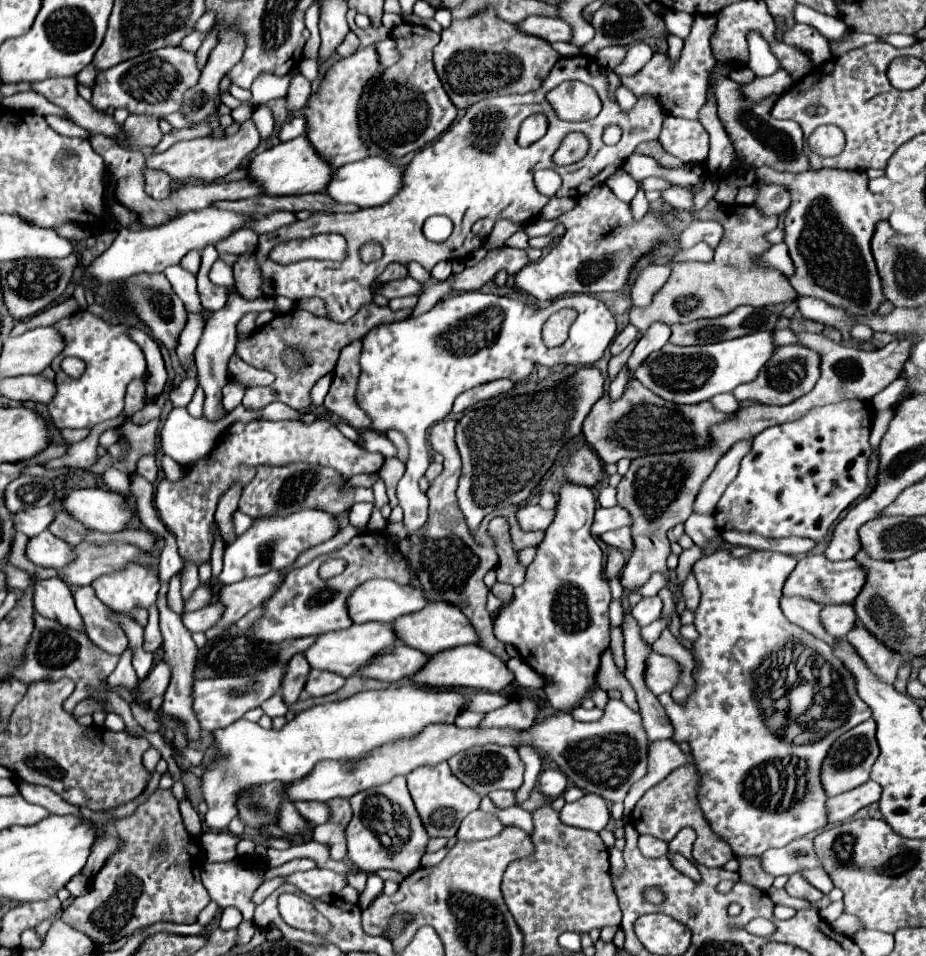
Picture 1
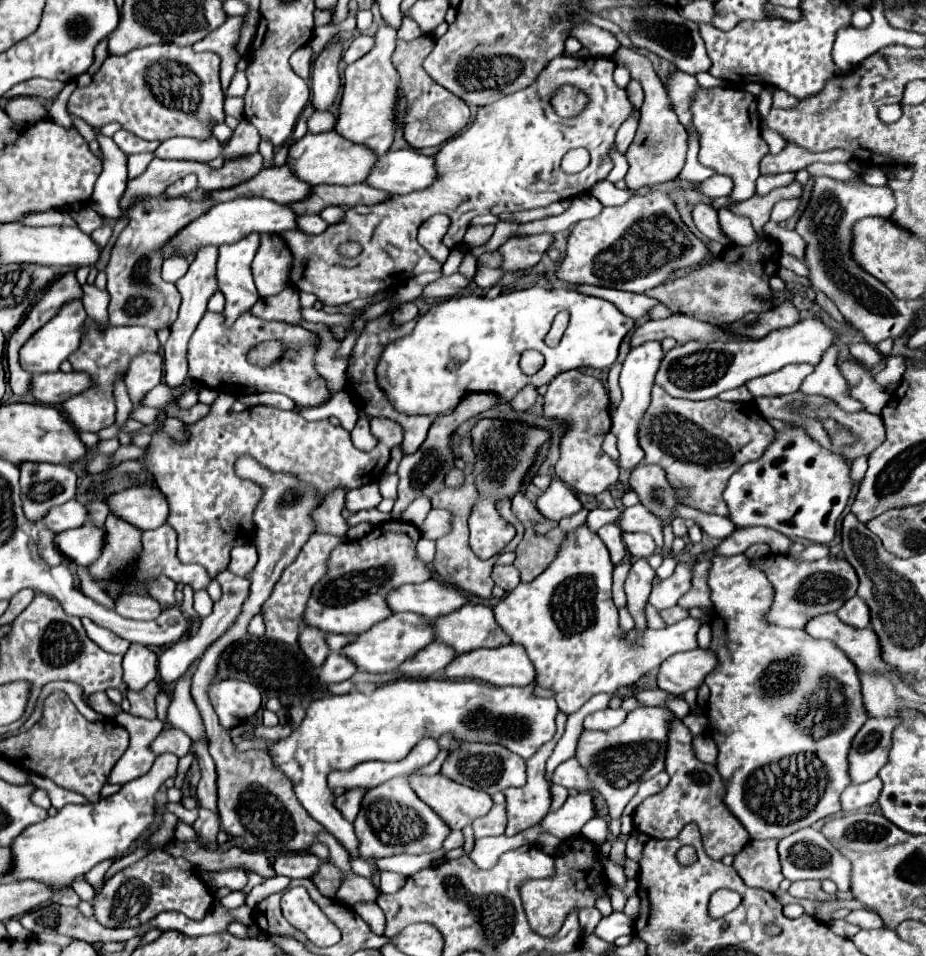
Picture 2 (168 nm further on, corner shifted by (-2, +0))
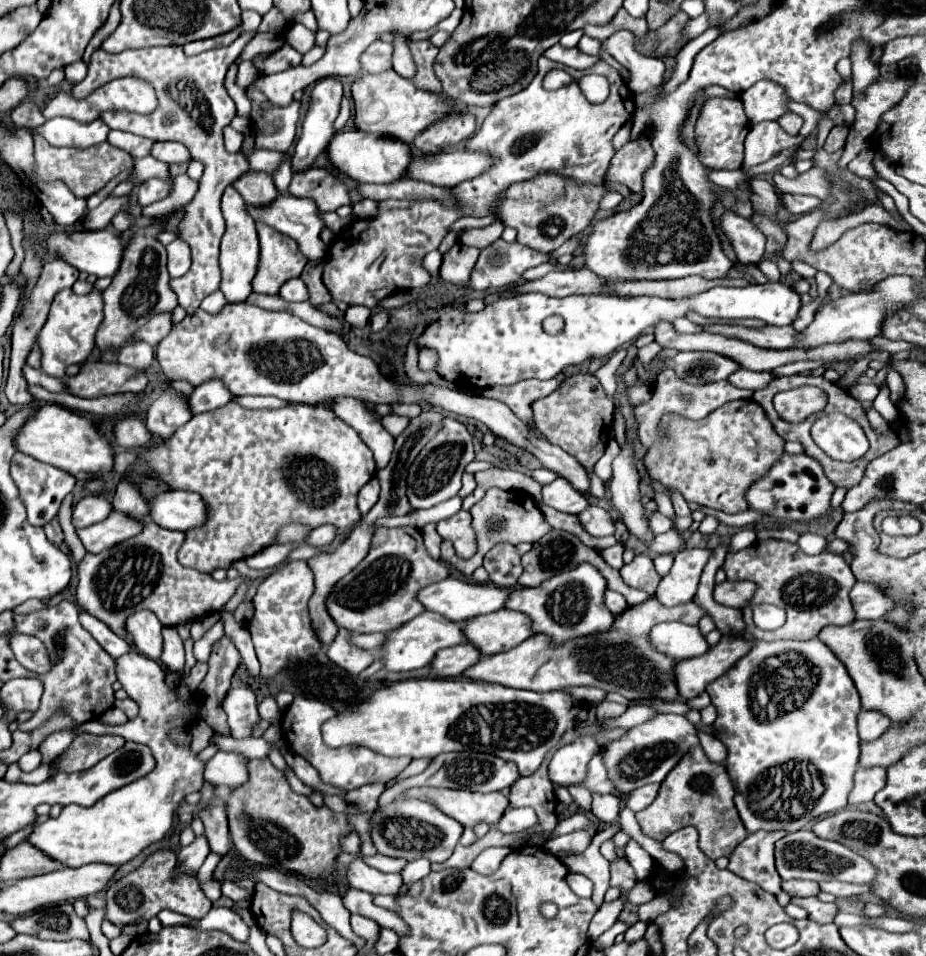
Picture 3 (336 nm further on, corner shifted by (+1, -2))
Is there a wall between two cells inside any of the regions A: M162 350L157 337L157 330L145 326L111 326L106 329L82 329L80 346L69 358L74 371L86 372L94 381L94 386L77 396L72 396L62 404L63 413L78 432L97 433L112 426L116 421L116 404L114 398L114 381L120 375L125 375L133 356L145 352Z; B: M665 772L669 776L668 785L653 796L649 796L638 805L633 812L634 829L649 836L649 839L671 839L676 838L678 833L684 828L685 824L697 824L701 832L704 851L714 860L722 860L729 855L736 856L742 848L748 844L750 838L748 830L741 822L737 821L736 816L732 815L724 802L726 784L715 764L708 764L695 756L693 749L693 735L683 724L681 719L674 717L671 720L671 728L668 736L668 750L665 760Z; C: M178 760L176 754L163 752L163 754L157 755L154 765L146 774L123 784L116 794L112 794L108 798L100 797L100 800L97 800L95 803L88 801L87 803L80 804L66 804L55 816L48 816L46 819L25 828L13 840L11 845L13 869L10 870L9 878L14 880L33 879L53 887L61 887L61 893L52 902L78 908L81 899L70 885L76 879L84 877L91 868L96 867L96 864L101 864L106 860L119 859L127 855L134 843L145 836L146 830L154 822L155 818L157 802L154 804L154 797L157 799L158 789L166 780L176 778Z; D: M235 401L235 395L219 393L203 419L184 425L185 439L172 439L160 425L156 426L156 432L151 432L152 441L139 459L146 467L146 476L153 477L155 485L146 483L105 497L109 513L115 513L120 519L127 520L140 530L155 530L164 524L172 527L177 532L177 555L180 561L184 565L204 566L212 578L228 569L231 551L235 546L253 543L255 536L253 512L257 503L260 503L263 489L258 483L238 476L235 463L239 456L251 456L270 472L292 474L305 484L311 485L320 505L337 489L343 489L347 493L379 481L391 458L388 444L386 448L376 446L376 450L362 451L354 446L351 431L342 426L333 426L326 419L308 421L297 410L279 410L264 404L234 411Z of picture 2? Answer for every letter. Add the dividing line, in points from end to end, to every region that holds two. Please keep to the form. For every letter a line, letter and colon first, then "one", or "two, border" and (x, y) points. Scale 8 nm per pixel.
A: one
B: one
C: one
D: two, border (154, 485), (162, 492), (167, 502), (169, 510), (167, 523)

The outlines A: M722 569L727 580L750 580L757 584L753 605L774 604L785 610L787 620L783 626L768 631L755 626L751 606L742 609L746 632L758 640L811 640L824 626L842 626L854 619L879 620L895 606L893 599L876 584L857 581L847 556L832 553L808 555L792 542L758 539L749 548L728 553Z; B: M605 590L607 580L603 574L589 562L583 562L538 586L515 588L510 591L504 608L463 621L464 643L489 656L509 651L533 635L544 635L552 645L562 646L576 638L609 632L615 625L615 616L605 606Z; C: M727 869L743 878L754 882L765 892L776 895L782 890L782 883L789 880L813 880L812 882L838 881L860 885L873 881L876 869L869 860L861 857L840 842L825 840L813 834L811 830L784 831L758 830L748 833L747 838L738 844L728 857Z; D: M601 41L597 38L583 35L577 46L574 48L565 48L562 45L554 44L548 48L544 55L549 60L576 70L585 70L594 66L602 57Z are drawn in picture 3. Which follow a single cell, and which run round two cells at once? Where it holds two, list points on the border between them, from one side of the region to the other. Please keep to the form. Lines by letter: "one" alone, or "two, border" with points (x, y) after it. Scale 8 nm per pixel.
A: two, border (858, 581), (849, 592), (849, 601), (854, 618)
B: two, border (504, 607), (522, 612), (529, 619), (530, 628), (534, 634)
C: two, border (785, 832), (774, 844), (773, 851), (776, 872), (784, 880)
D: two, border (575, 47), (587, 53), (598, 59)

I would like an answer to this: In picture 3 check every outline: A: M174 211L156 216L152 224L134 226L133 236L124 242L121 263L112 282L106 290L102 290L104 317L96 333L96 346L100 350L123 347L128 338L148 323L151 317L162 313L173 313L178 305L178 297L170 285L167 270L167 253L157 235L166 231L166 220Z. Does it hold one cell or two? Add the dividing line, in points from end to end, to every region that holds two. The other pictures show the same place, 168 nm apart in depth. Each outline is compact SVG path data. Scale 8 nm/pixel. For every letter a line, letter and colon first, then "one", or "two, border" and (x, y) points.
A: one

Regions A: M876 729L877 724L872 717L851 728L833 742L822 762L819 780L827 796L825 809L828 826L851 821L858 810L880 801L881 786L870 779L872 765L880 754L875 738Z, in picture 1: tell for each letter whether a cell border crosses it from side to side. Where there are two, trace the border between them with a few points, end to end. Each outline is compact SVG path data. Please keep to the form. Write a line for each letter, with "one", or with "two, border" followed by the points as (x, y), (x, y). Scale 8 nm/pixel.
A: two, border (869, 779), (856, 787), (827, 797)

